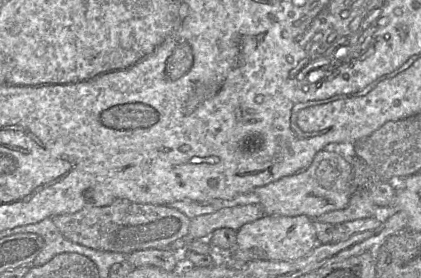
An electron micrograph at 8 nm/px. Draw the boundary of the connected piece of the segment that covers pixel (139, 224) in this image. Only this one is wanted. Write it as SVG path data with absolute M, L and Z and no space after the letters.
M117 199L107 206L85 207L76 213L59 215L52 219L60 233L74 243L99 251L123 254L146 249L174 249L176 244L185 240L187 244L191 223L189 217L170 205L140 204L127 199Z

